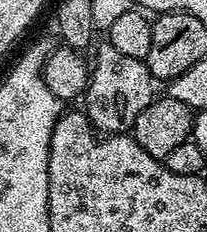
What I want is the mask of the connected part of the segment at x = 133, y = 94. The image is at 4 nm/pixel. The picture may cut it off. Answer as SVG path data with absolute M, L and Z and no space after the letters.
M101 44L96 50L96 62L94 58L90 66L88 88L82 95L83 113L87 114L101 135L129 133L142 108L153 100L152 85L154 79L145 59L125 56L118 52L118 48Z

